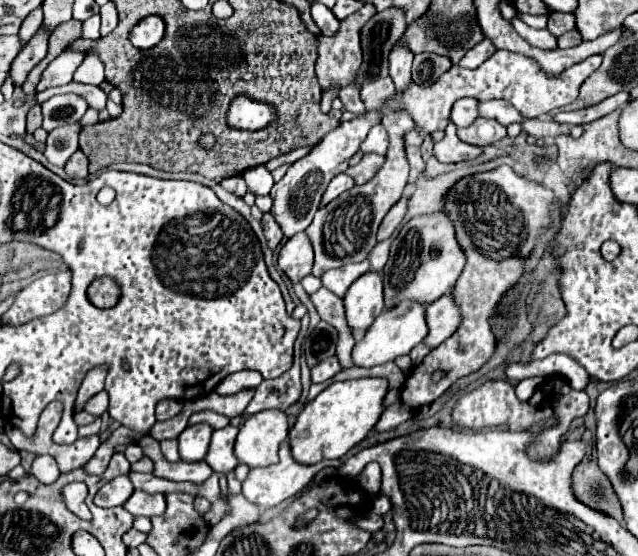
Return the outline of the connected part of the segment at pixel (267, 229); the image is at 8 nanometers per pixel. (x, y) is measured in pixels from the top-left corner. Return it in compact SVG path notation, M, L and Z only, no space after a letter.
M270 212L262 216L262 228L264 228L264 236L268 240L268 246L274 250L284 240L284 234L282 234L278 222L274 220L274 216Z

